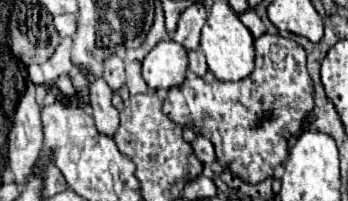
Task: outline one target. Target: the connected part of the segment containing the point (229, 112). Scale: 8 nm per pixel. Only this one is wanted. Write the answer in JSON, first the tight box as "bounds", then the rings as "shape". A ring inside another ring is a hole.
{"bounds":[164,33,314,183],"shape":[[[268,33],[258,37],[254,45],[256,69],[246,79],[238,83],[224,83],[216,79],[210,71],[204,77],[188,71],[184,85],[170,89],[164,99],[164,113],[180,127],[190,127],[196,135],[210,139],[216,147],[218,163],[248,183],[264,181],[272,175],[272,169],[276,165],[282,165],[286,161],[290,137],[300,131],[304,117],[314,107],[314,87],[306,71],[306,51],[292,39]]]}

